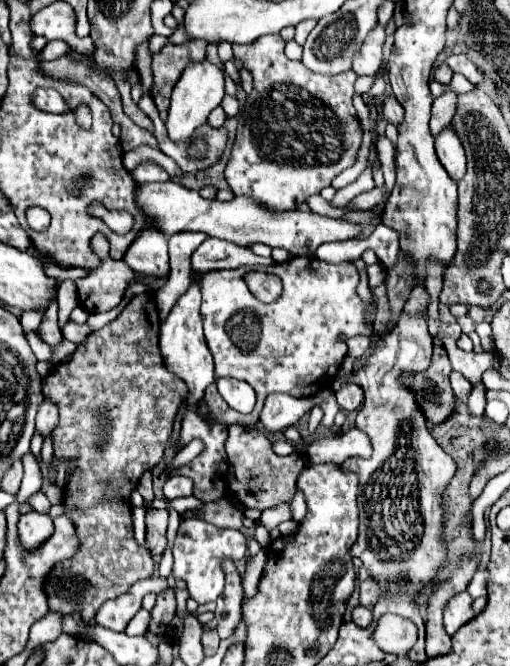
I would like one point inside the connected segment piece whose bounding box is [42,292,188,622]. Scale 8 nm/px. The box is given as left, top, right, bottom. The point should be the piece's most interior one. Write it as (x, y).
(117, 400)

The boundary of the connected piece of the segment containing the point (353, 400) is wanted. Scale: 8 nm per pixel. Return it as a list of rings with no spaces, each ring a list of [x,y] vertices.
[[[344,368],[338,372],[338,378],[342,380],[342,388],[336,392],[336,402],[340,404],[340,408],[344,410],[356,410],[360,406],[360,402],[364,400],[364,392],[360,386],[356,386],[350,378],[352,372],[346,372]]]

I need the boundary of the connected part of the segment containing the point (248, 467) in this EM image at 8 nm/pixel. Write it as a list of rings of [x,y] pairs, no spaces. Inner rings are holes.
[[[240,426],[228,428],[228,440],[224,446],[230,462],[230,474],[228,474],[230,490],[246,508],[266,510],[276,504],[288,502],[292,498],[296,490],[296,478],[306,466],[302,456],[276,456],[264,432],[248,432],[246,428]]]

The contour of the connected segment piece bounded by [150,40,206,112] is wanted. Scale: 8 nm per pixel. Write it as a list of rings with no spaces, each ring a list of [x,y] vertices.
[[[192,40],[182,46],[176,46],[168,42],[158,54],[154,54],[152,70],[154,70],[154,86],[150,96],[154,98],[158,110],[168,110],[170,106],[170,94],[178,78],[182,76],[182,70],[188,64],[202,62],[206,54],[206,42],[204,40]]]

